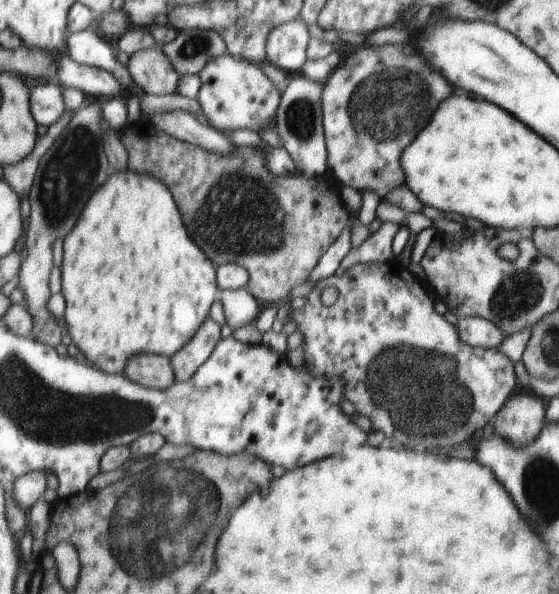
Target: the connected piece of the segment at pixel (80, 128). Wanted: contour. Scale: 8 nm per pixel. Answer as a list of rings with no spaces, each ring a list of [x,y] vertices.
[[[99,102],[81,106],[77,112],[72,124],[60,136],[57,143],[43,156],[40,163],[39,171],[36,175],[36,182],[32,187],[30,201],[32,204],[32,216],[29,221],[28,241],[26,242],[29,256],[24,262],[21,270],[19,283],[25,292],[28,308],[32,313],[34,320],[33,338],[43,340],[43,342],[51,342],[51,338],[55,336],[55,332],[59,332],[59,336],[63,334],[63,324],[61,320],[55,319],[55,314],[49,308],[49,302],[53,299],[51,292],[51,274],[55,270],[55,246],[56,240],[65,240],[77,226],[83,210],[87,208],[87,204],[91,202],[91,198],[97,194],[99,188],[105,187],[105,182],[111,174],[108,159],[105,153],[106,123],[104,118],[104,106]]]

